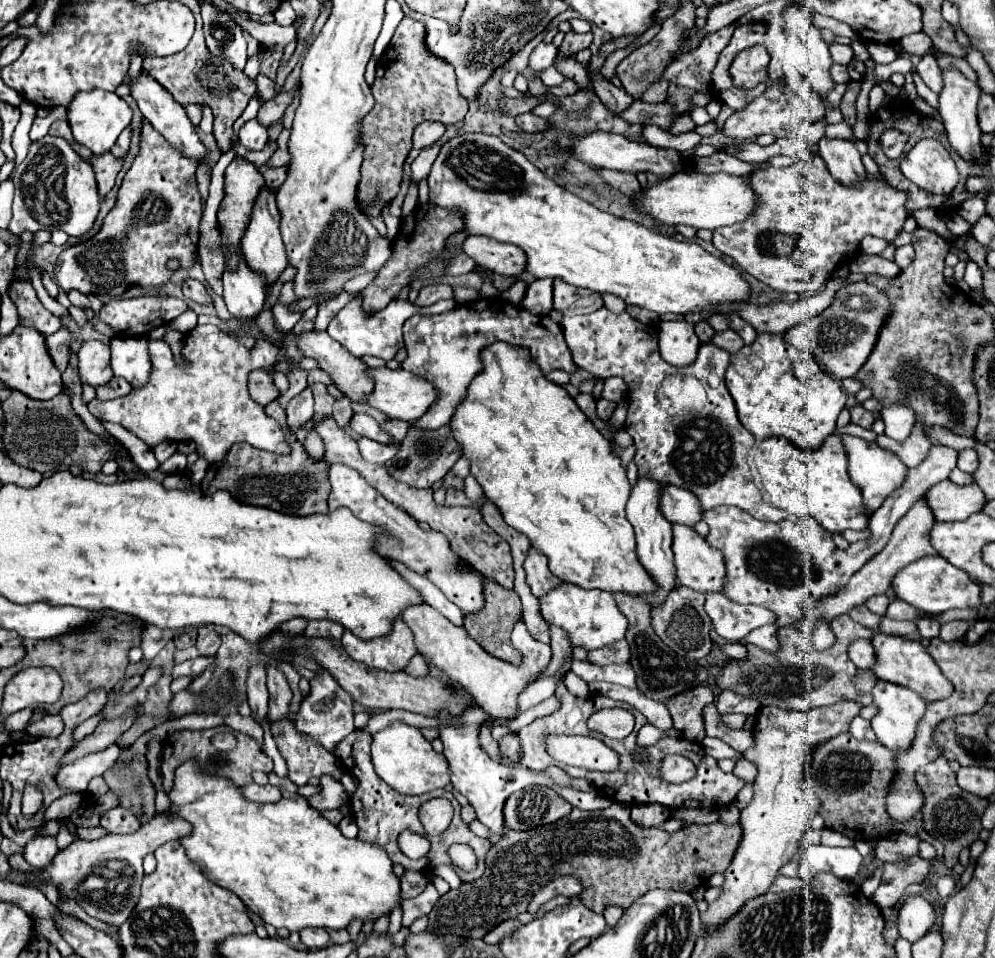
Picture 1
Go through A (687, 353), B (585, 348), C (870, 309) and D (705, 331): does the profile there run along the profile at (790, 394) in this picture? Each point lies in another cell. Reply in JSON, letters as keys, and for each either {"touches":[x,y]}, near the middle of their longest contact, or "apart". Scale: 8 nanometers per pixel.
{"A":"apart","B":{"touches":[734,403]},"C":{"touches":[813,356]},"D":"apart"}

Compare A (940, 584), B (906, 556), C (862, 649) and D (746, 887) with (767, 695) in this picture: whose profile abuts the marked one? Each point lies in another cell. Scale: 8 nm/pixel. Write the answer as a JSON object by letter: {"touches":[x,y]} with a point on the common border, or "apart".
{"A":"apart","B":{"touches":[837,616]},"C":{"touches":[849,645]},"D":{"touches":[815,707]}}

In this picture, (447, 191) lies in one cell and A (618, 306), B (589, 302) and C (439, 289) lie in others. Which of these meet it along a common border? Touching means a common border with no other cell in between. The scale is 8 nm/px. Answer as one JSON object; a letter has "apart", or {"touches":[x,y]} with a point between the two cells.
{"A":{"touches":[617,296]},"B":{"touches":[577,286]},"C":"apart"}

